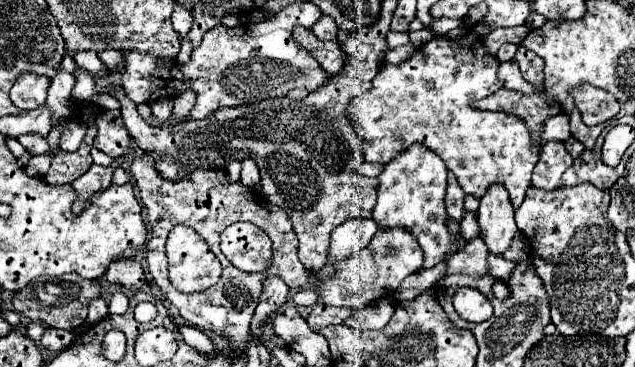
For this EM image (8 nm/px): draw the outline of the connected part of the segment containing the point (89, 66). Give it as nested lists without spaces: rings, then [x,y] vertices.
[[[78,51],[78,53],[74,53],[74,61],[82,69],[86,69],[94,75],[104,75],[104,71],[106,71],[106,65],[98,59],[98,55],[94,51]]]

